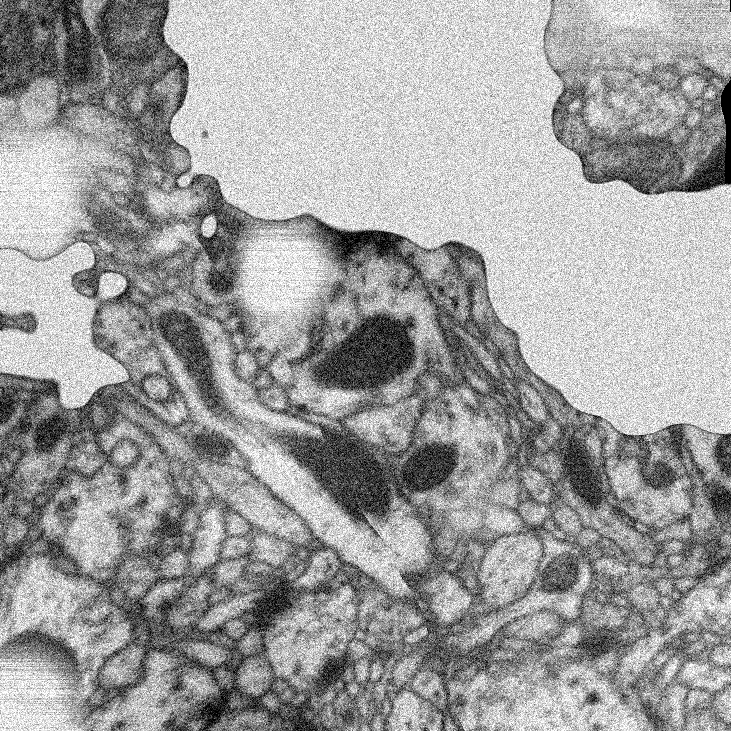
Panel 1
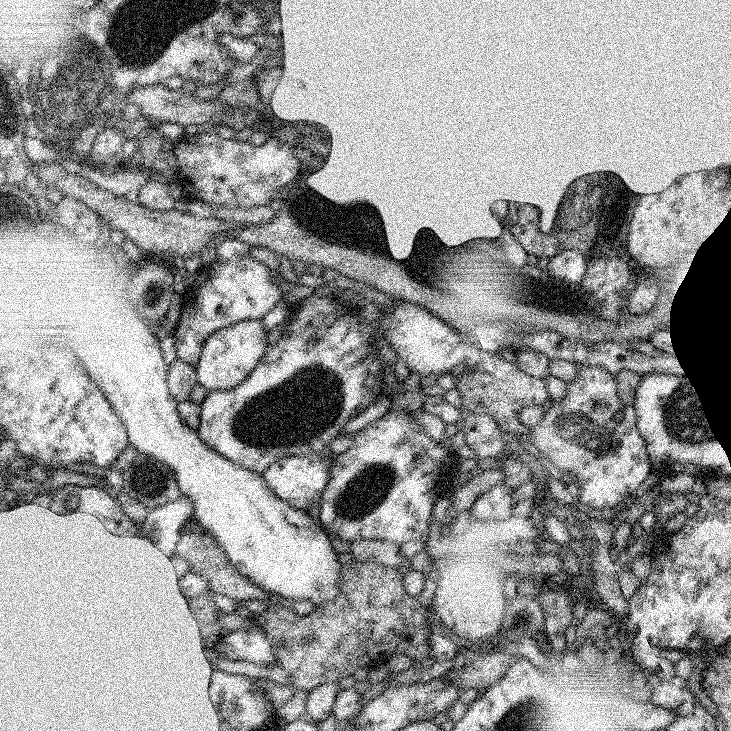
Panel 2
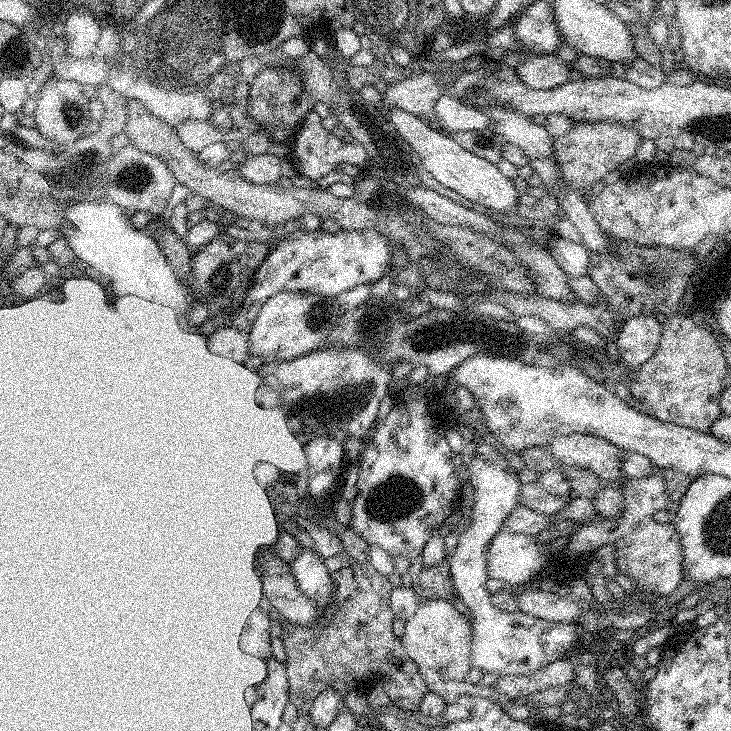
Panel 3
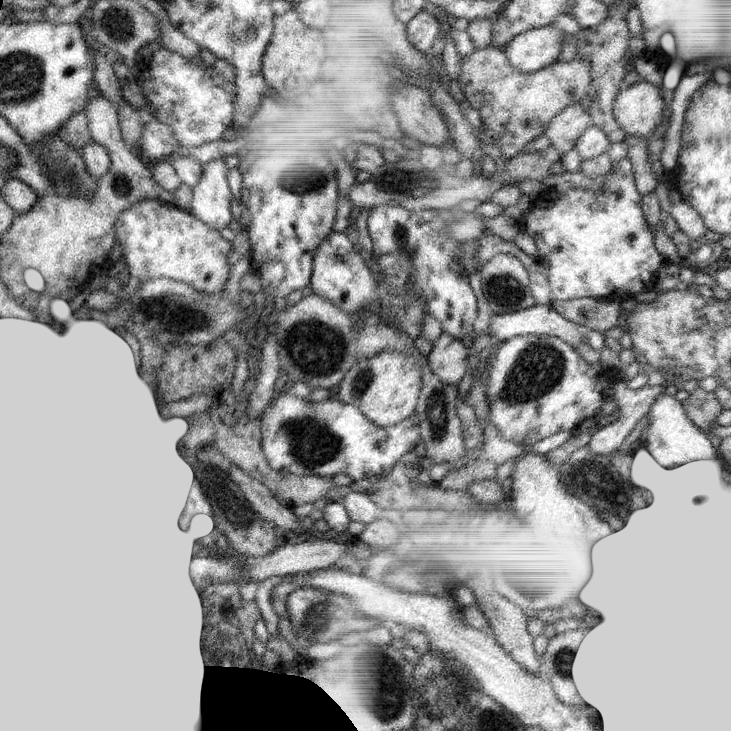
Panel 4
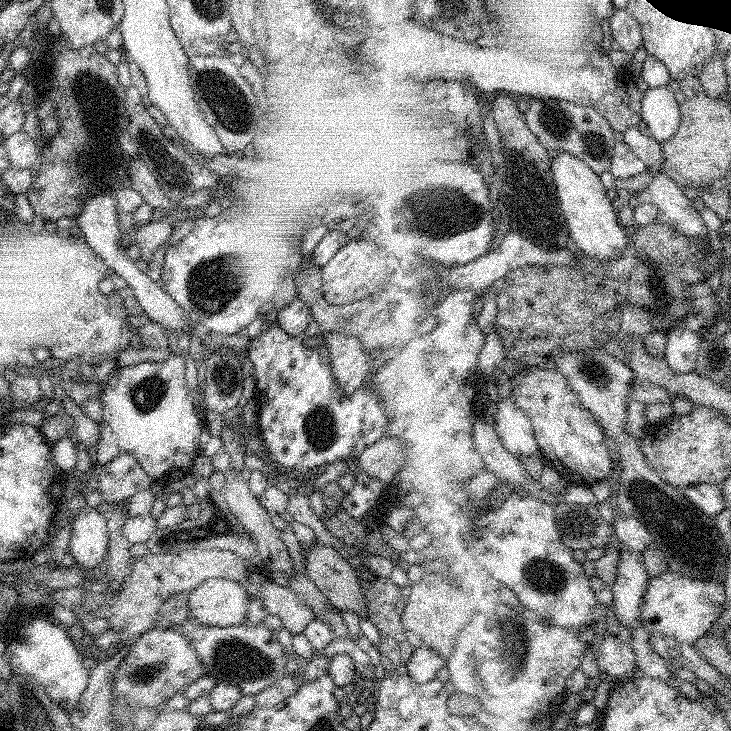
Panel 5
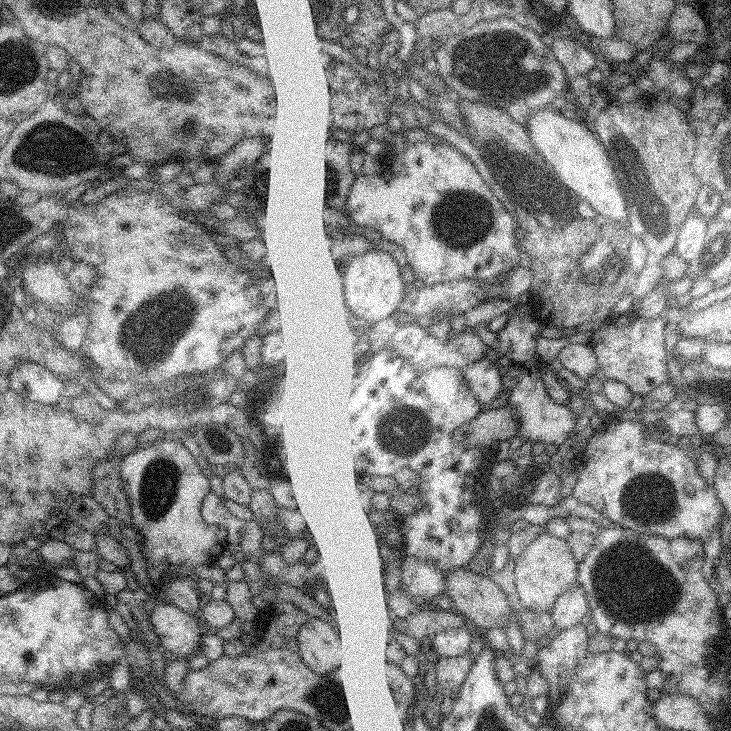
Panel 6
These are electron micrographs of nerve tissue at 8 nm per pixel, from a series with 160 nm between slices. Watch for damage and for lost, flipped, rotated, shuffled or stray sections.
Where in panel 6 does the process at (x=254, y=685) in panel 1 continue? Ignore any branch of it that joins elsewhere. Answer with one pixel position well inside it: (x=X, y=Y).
(x=322, y=646)

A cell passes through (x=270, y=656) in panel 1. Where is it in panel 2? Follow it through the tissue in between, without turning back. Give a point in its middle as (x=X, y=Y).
(x=238, y=715)

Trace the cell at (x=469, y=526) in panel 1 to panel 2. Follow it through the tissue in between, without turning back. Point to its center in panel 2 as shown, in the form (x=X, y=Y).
(x=385, y=554)

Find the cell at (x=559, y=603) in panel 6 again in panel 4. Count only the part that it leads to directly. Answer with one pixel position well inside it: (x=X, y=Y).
(x=316, y=10)

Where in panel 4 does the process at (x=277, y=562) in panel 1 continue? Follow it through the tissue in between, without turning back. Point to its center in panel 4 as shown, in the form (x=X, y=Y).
(x=516, y=104)

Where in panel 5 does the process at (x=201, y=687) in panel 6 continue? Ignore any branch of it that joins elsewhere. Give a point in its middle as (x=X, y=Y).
(x=247, y=655)

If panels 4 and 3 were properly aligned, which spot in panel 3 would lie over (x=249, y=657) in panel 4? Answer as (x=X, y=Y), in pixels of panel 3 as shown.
(x=362, y=13)

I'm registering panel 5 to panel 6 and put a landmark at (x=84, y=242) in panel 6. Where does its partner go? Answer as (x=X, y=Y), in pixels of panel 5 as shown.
(x=217, y=188)

